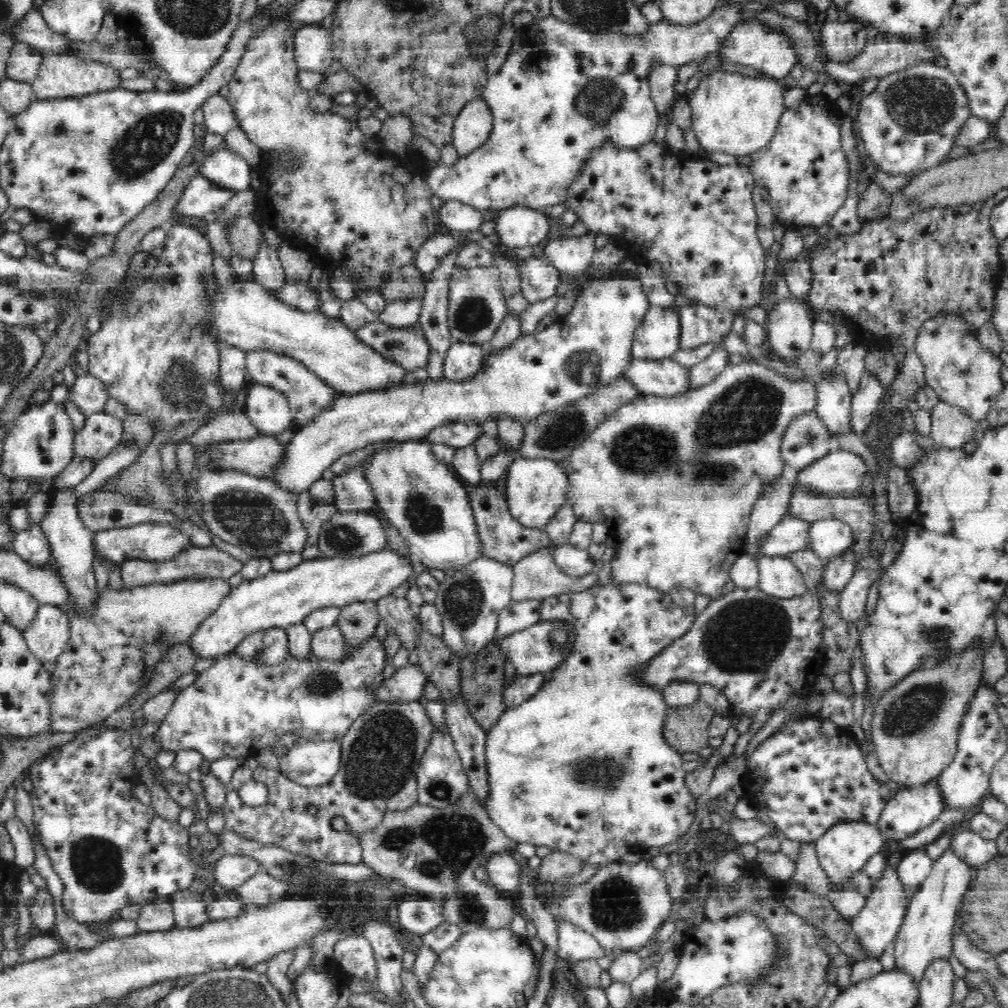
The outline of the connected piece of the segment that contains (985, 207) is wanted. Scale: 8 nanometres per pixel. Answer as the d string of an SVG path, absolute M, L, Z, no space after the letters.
M992 198L990 200L986 200L986 204L982 204L980 206L980 210L971 209L968 214L960 214L960 212L956 212L954 207L932 207L929 209L924 209L923 211L915 212L909 220L906 220L904 223L898 223L892 219L888 219L885 217L884 219L879 219L878 222L871 221L870 223L866 223L862 226L862 229L859 230L856 234L851 234L851 236L843 236L839 235L836 240L828 240L825 239L825 244L821 249L814 246L806 253L809 253L809 263L811 266L811 273L813 276L813 282L811 284L810 296L808 299L804 301L804 303L811 309L811 311L815 310L832 310L832 312L838 312L838 314L844 314L846 318L848 318L848 322L850 322L850 331L854 336L854 340L858 343L866 342L866 344L870 344L870 346L876 346L880 348L886 348L888 345L886 344L886 340L892 336L900 336L900 340L904 342L903 346L905 346L905 362L903 364L903 369L898 371L898 374L895 376L896 379L892 382L892 384L885 390L885 394L883 396L884 403L888 403L890 405L890 416L888 418L884 418L884 420L874 419L871 426L866 430L866 444L869 447L871 452L880 451L882 455L884 455L884 461L888 463L888 504L889 510L894 518L895 522L905 520L906 517L912 512L915 511L918 497L917 490L914 488L913 482L908 478L907 471L904 468L898 468L891 458L891 454L889 453L890 446L892 446L892 442L894 442L894 438L896 436L900 436L900 433L904 430L903 427L900 426L902 423L901 417L902 412L906 406L908 406L908 401L912 400L915 397L916 391L920 390L920 388L924 388L927 386L925 372L924 372L924 363L922 363L922 359L918 356L918 353L914 351L914 344L916 344L916 340L918 338L918 328L922 326L926 322L926 320L934 319L936 316L940 315L956 315L962 316L964 312L990 312L994 308L994 299L997 298L996 286L1000 286L1000 276L1003 276L1004 270L1000 270L1000 258L999 248L1000 243L997 240L995 234L993 234L990 216L991 210L994 208L994 202L992 202Z

